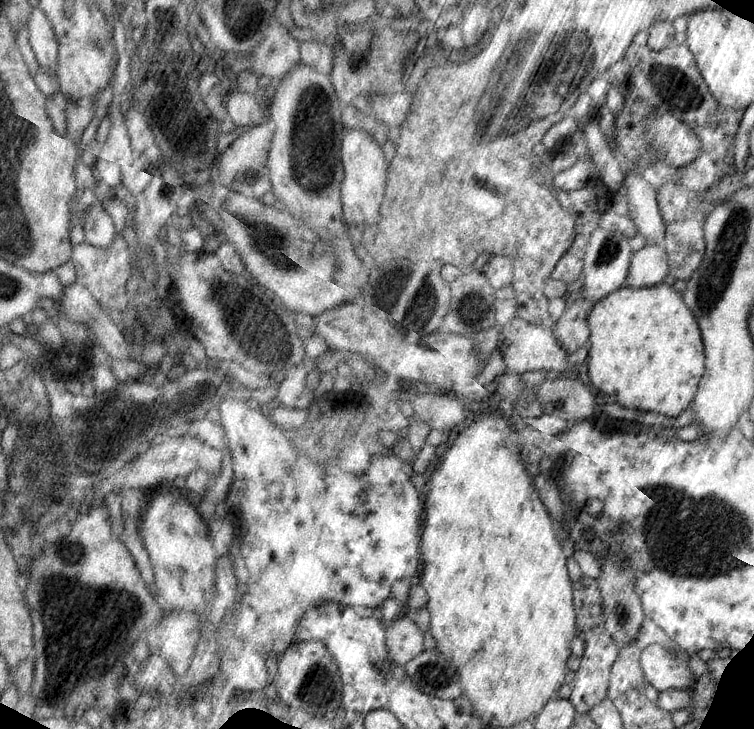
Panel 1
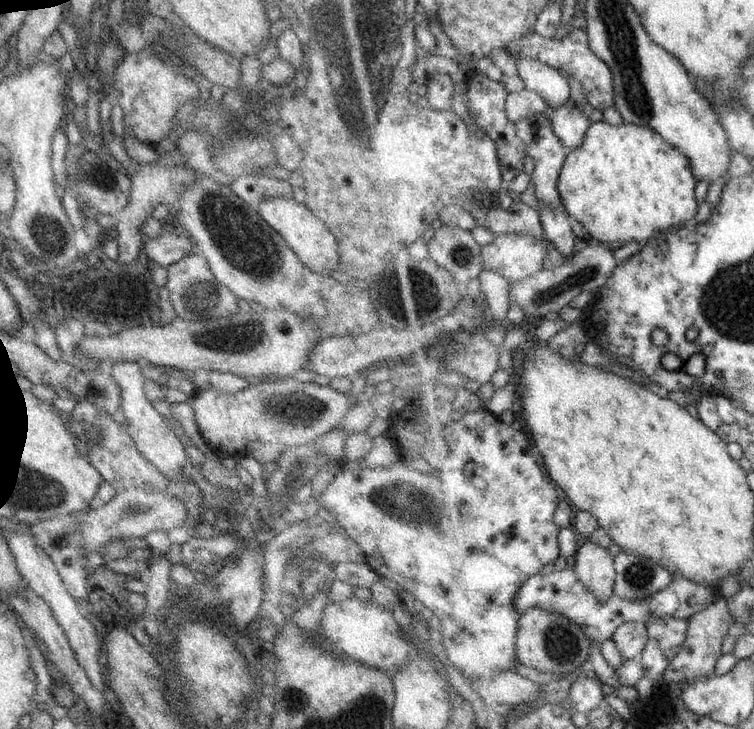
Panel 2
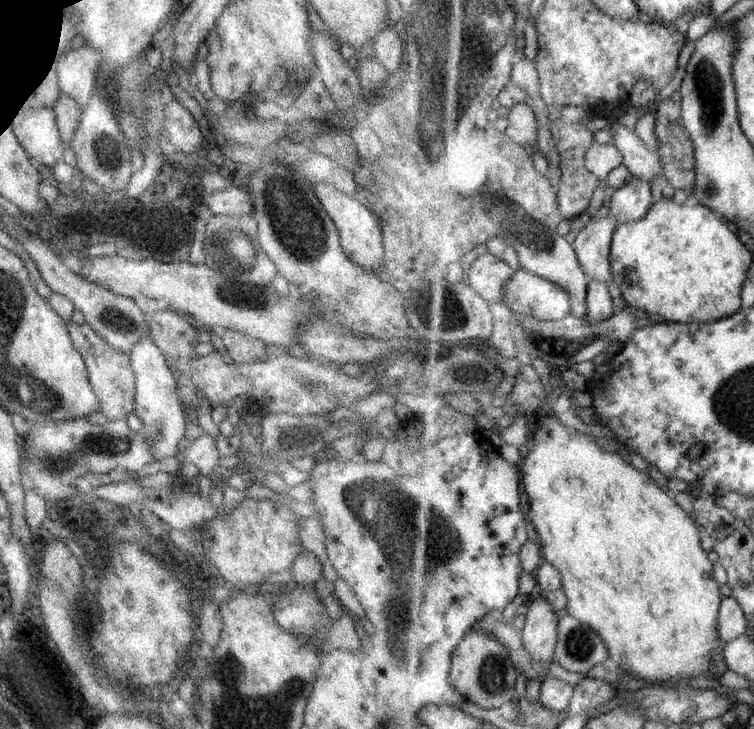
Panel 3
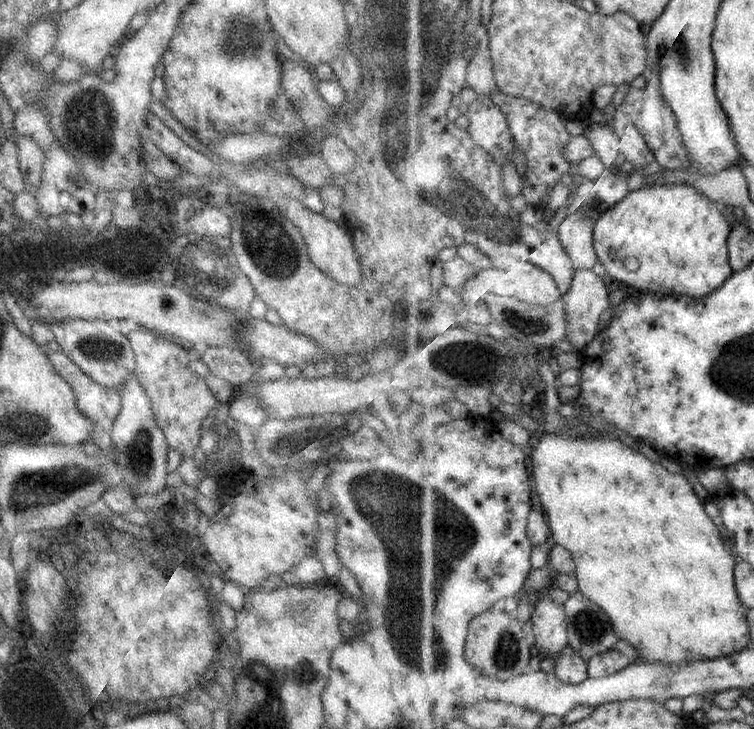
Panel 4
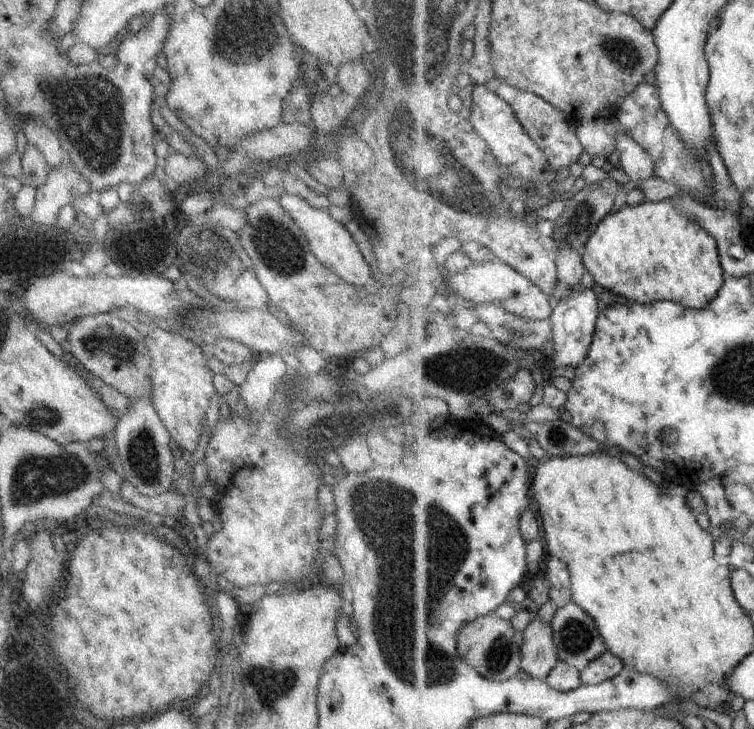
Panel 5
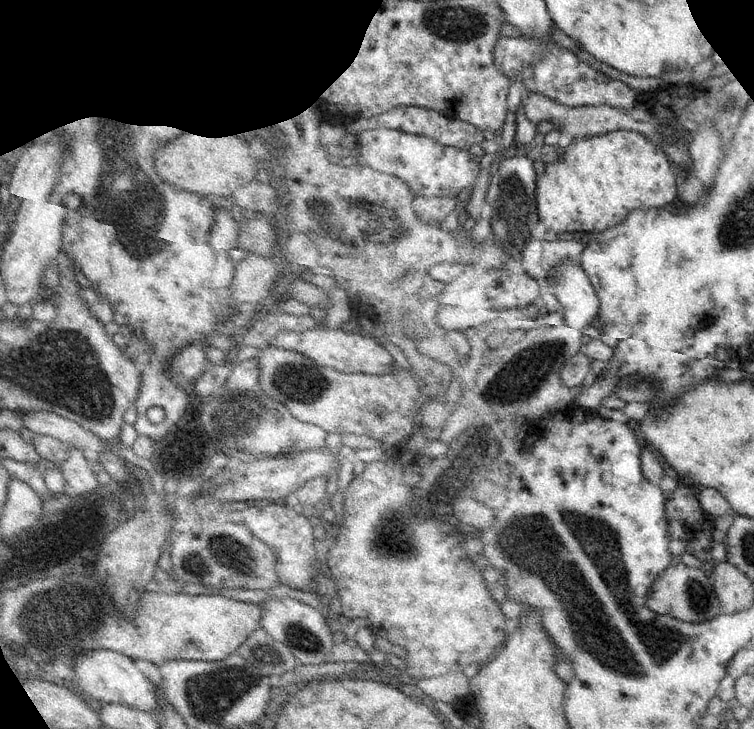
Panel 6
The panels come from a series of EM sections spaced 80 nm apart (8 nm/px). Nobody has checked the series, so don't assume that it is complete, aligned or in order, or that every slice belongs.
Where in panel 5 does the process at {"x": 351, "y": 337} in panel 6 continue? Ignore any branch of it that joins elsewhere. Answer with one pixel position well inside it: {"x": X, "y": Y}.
{"x": 328, "y": 242}

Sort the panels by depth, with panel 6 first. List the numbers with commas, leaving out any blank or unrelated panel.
6, 5, 4, 3, 2, 1

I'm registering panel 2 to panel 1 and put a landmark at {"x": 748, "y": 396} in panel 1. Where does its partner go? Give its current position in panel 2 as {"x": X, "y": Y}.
{"x": 733, "y": 149}

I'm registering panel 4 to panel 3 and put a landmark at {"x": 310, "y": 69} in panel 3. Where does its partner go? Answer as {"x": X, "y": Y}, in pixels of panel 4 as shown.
{"x": 271, "y": 81}

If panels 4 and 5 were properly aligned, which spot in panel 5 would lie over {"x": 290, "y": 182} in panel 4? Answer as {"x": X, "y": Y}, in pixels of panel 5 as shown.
{"x": 297, "y": 175}

